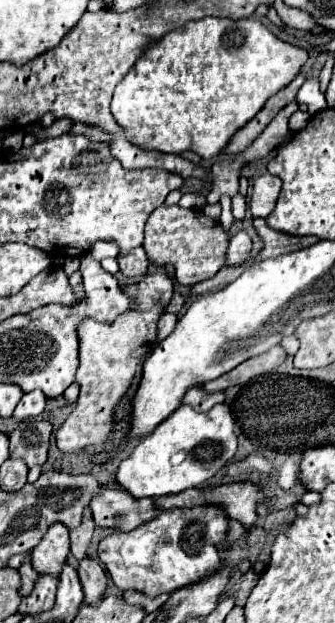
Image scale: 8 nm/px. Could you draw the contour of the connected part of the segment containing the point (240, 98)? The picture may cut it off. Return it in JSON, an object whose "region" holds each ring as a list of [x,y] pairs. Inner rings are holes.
{"region":[[[202,18],[168,32],[160,42],[152,44],[116,86],[110,110],[128,138],[142,148],[170,154],[190,150],[200,158],[216,158],[226,150],[240,126],[246,126],[268,98],[294,80],[306,60],[308,52],[304,48],[276,38],[254,18]]]}

